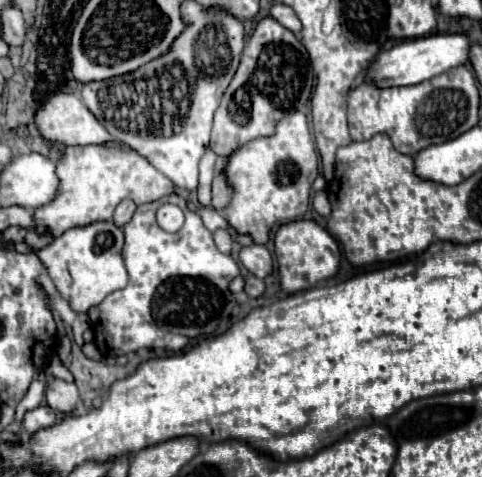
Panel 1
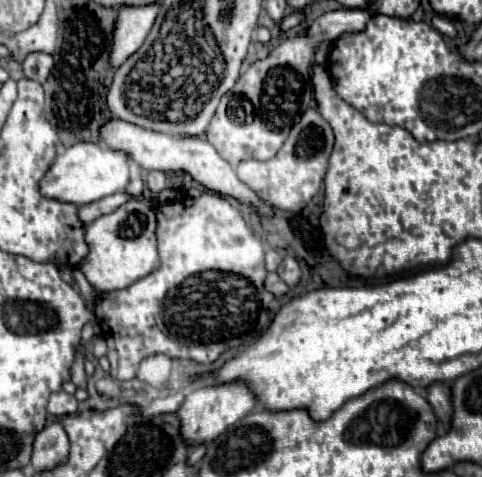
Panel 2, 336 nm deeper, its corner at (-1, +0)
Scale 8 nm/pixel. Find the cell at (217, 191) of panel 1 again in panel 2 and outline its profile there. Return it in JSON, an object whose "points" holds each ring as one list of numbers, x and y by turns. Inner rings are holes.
{"points":[[121,119,107,121,101,127,101,139,107,143,107,147,125,151,131,157,131,161,137,163,143,169,149,169,149,171,153,171,153,169,159,169,159,171,185,171,195,181,199,181,203,187,207,187,209,191,235,197,237,201,255,207,261,215,273,215,273,209,265,201,261,201,243,181,239,181,233,167,227,161,223,161,219,157,219,153,215,151,215,147,205,139,199,139,199,137,175,137,175,135,155,133,155,131,147,131,147,129,139,127,139,125,121,121]]}

